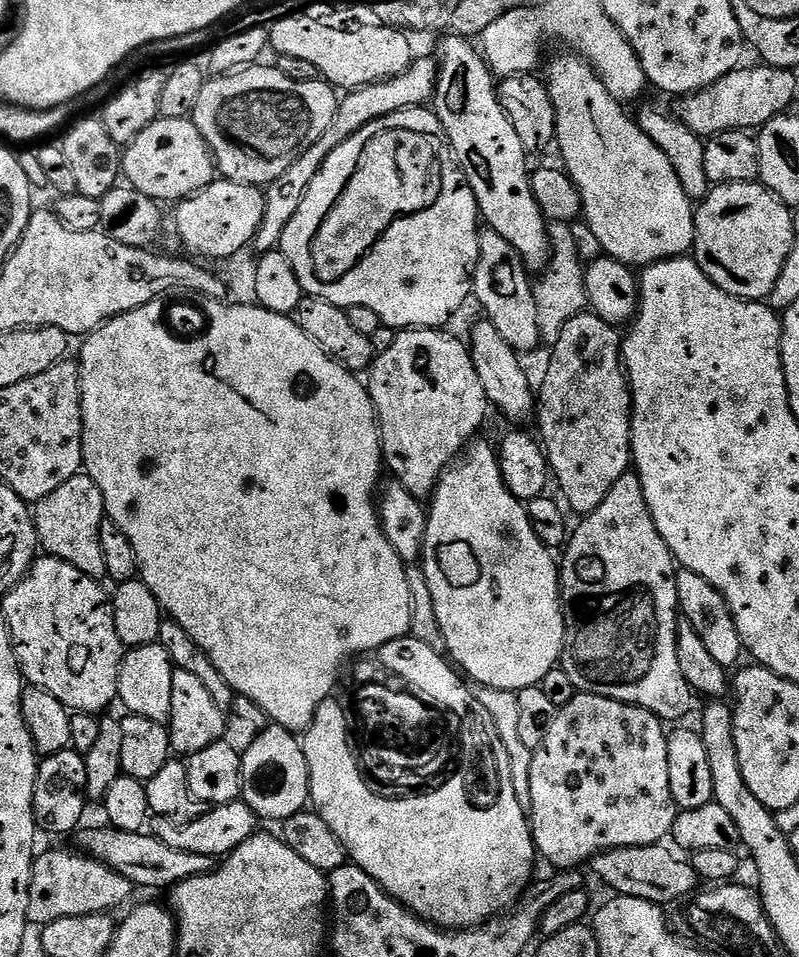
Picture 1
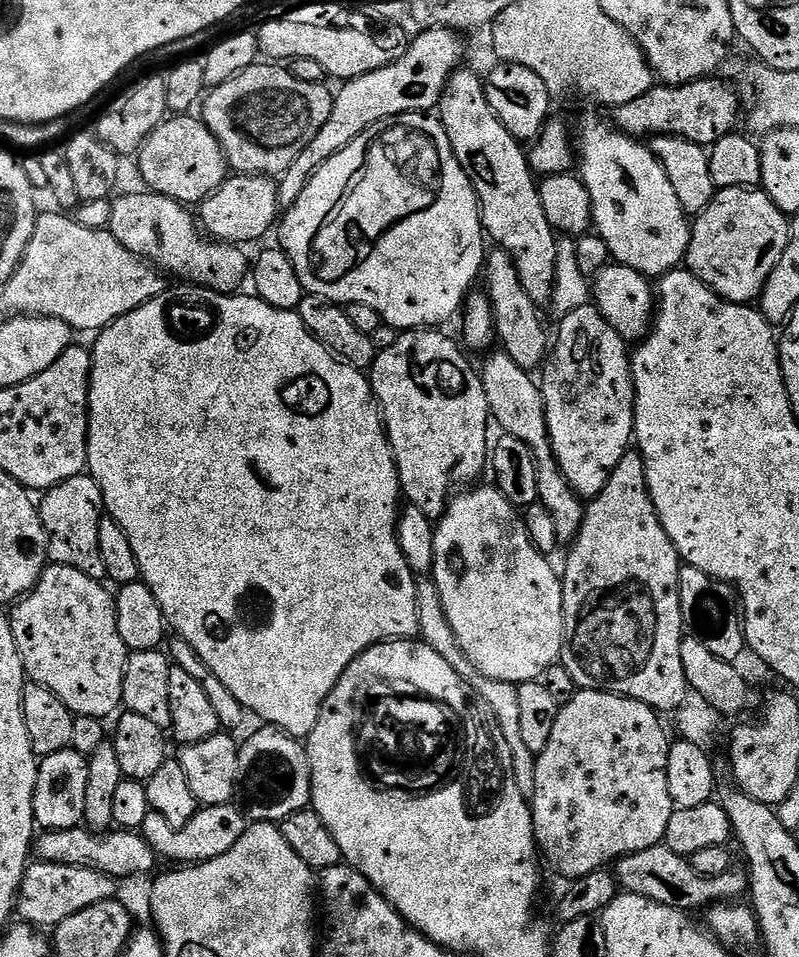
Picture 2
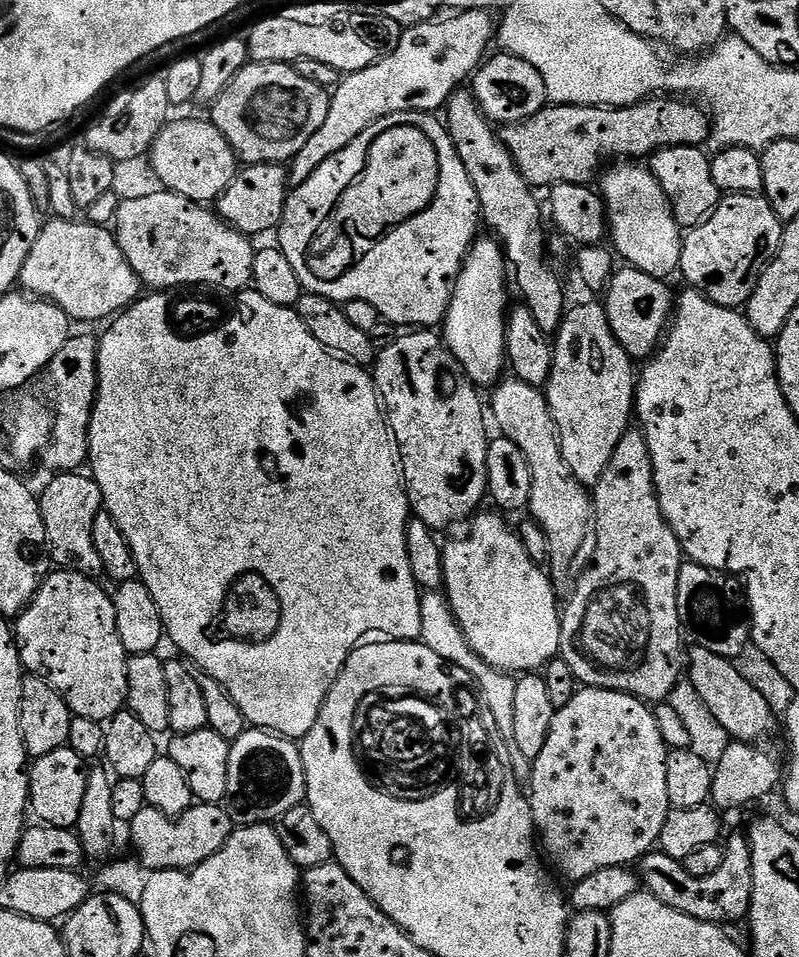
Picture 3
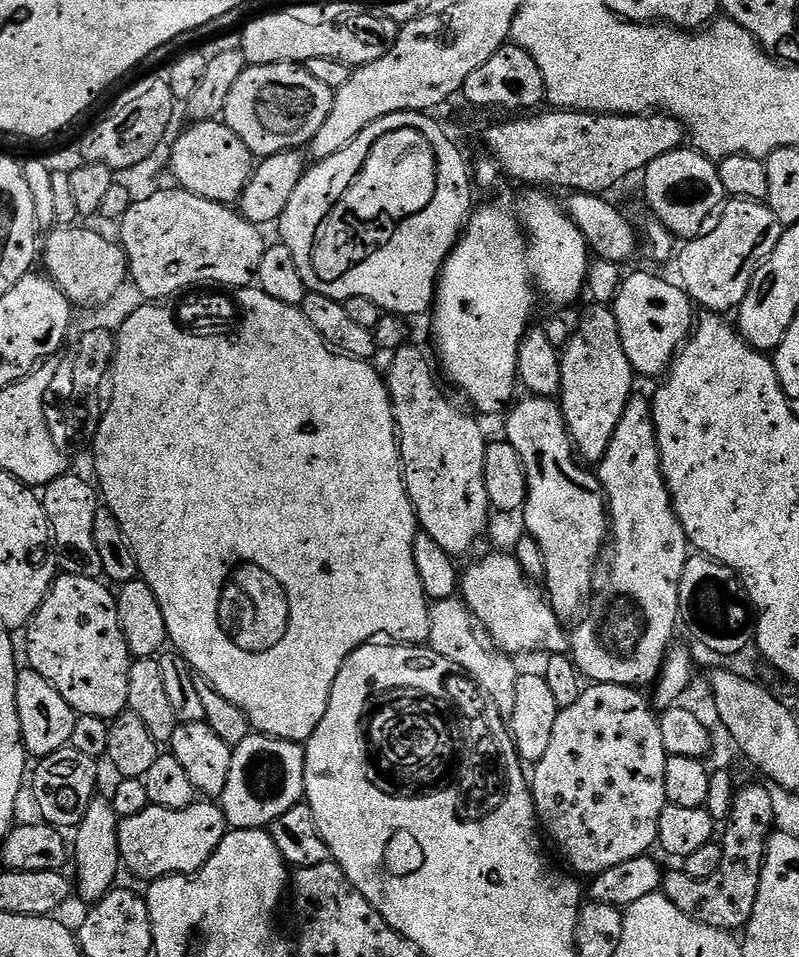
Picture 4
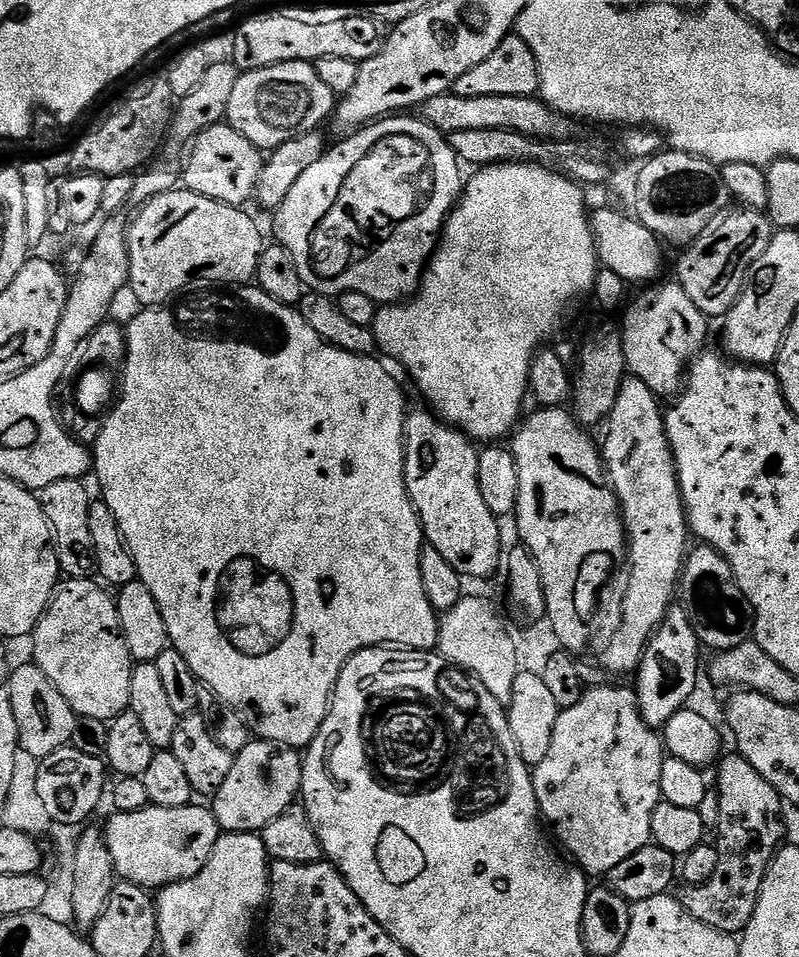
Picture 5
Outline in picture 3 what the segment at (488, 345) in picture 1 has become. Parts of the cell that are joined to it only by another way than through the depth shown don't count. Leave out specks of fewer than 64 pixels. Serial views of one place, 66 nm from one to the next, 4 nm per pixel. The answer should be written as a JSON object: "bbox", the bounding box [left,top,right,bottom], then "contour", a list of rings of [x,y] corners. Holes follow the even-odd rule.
{"bbox":[490,378,594,578],"contour":[[[504,378],[495,385],[496,393],[490,400],[490,416],[496,419],[499,431],[518,445],[530,462],[530,474],[534,474],[534,486],[530,490],[531,519],[537,520],[550,542],[548,560],[553,577],[559,578],[572,568],[576,555],[584,548],[584,539],[589,539],[594,524],[592,492],[575,476],[567,465],[560,448],[560,437],[551,416],[548,399],[541,389],[515,378]]]}

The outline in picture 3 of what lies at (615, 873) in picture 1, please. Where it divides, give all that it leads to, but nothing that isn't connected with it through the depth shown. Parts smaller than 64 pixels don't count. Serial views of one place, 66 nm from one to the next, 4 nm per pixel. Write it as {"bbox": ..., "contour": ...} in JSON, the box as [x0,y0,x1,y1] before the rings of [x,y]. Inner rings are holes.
{"bbox":[638,835,754,926],"contour":[[[747,835],[732,836],[724,848],[722,867],[710,878],[694,878],[683,863],[670,858],[665,852],[653,850],[639,861],[638,875],[643,887],[658,902],[666,902],[674,910],[682,910],[682,914],[690,914],[690,918],[698,918],[702,922],[729,926],[752,911],[752,891],[754,890],[754,870],[752,869],[752,845]]]}

